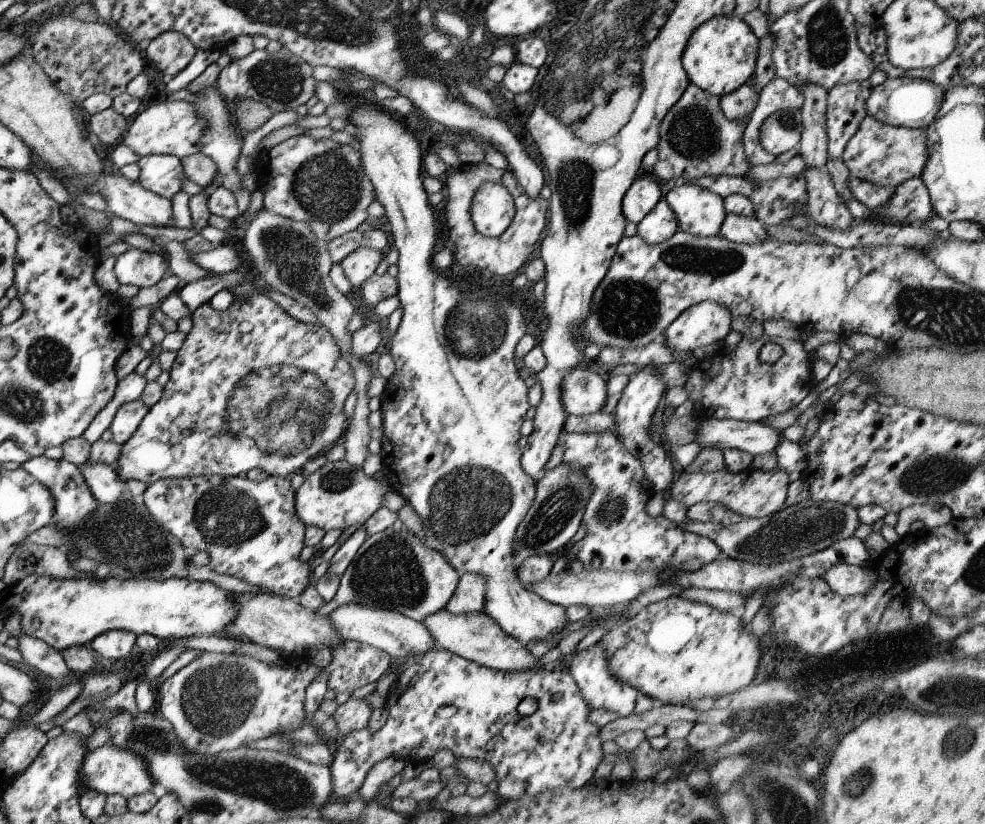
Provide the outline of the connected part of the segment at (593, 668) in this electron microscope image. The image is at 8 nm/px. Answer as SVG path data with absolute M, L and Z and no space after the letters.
M599 642L595 646L587 648L585 652L575 654L575 658L571 660L571 666L569 666L569 676L577 684L579 694L583 696L583 700L591 708L591 712L601 708L601 710L613 712L617 718L627 718L627 716L641 716L645 712L651 712L651 710L657 710L663 706L659 700L653 700L649 696L641 696L641 692L637 692L635 688L629 688L629 686L613 680L611 672L607 670L607 658L605 658Z

